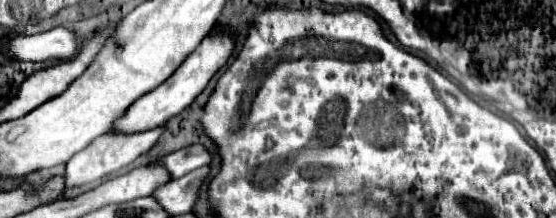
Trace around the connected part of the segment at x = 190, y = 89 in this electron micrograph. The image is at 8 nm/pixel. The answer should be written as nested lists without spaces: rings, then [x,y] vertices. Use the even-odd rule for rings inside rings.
[[[220,35],[204,37],[202,43],[198,45],[198,49],[182,63],[180,69],[176,69],[176,73],[172,73],[172,77],[166,83],[162,83],[156,89],[148,91],[146,95],[138,97],[138,101],[134,101],[134,105],[130,105],[124,111],[124,115],[114,121],[112,133],[132,135],[132,133],[142,133],[142,131],[156,129],[156,127],[164,125],[170,117],[178,115],[182,109],[186,109],[196,99],[196,95],[208,85],[212,75],[228,61],[232,49],[234,49],[234,41],[232,39],[224,39]]]

